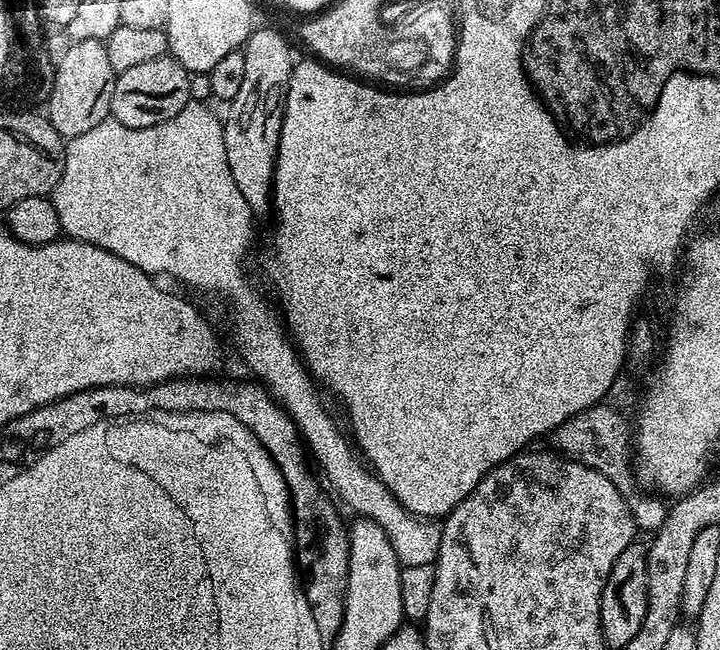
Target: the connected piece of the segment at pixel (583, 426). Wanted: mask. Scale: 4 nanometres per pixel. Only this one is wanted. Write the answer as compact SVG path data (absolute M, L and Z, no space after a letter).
M601 402L595 404L593 408L582 410L578 414L574 414L562 426L555 428L550 434L551 447L555 449L559 455L568 457L569 460L576 460L580 464L590 466L594 470L598 470L602 474L606 474L606 478L610 478L610 482L614 482L614 486L619 492L625 496L628 501L628 509L632 512L632 517L636 523L637 529L641 533L656 533L663 524L668 514L669 505L663 504L660 500L655 500L652 496L643 496L642 493L636 492L638 487L637 477L634 475L634 440L630 435L630 424L624 421L624 416L616 408L607 408L607 403Z

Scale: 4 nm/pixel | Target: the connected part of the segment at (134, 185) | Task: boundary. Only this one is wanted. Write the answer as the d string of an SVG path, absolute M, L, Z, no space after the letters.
M190 102L182 106L174 118L166 118L166 122L145 128L122 126L122 122L109 118L98 122L94 130L86 130L86 134L71 137L64 150L64 173L50 194L54 210L58 210L61 233L67 239L81 240L102 250L110 250L110 254L126 258L130 266L138 266L138 270L153 278L173 276L178 283L188 288L221 296L232 311L232 340L241 358L248 363L249 370L257 376L253 377L264 391L292 419L303 447L308 447L309 454L324 471L329 486L336 491L335 499L356 512L352 514L357 517L378 522L378 526L386 530L386 538L390 538L390 546L394 546L394 554L405 569L435 565L438 546L442 546L441 525L435 519L406 511L402 502L398 502L386 485L370 471L349 437L342 428L340 433L339 426L324 409L320 401L321 389L305 368L277 309L268 308L267 302L244 277L244 259L252 244L254 213L246 198L242 198L242 190L238 190L234 174L230 174L230 162L226 162L223 119L219 115L216 117L208 107L204 102Z

